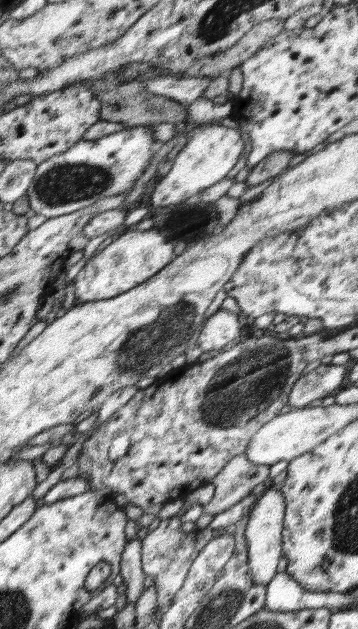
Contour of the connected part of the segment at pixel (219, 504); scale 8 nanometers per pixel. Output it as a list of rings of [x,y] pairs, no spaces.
[[[244,454],[234,456],[233,459],[230,459],[228,464],[211,479],[215,487],[215,492],[213,498],[203,506],[203,513],[206,513],[206,515],[208,515],[208,513],[210,513],[210,515],[216,515],[222,513],[222,511],[226,511],[226,509],[232,507],[238,503],[238,501],[249,495],[253,487],[269,482],[268,473],[268,466],[252,464]]]

